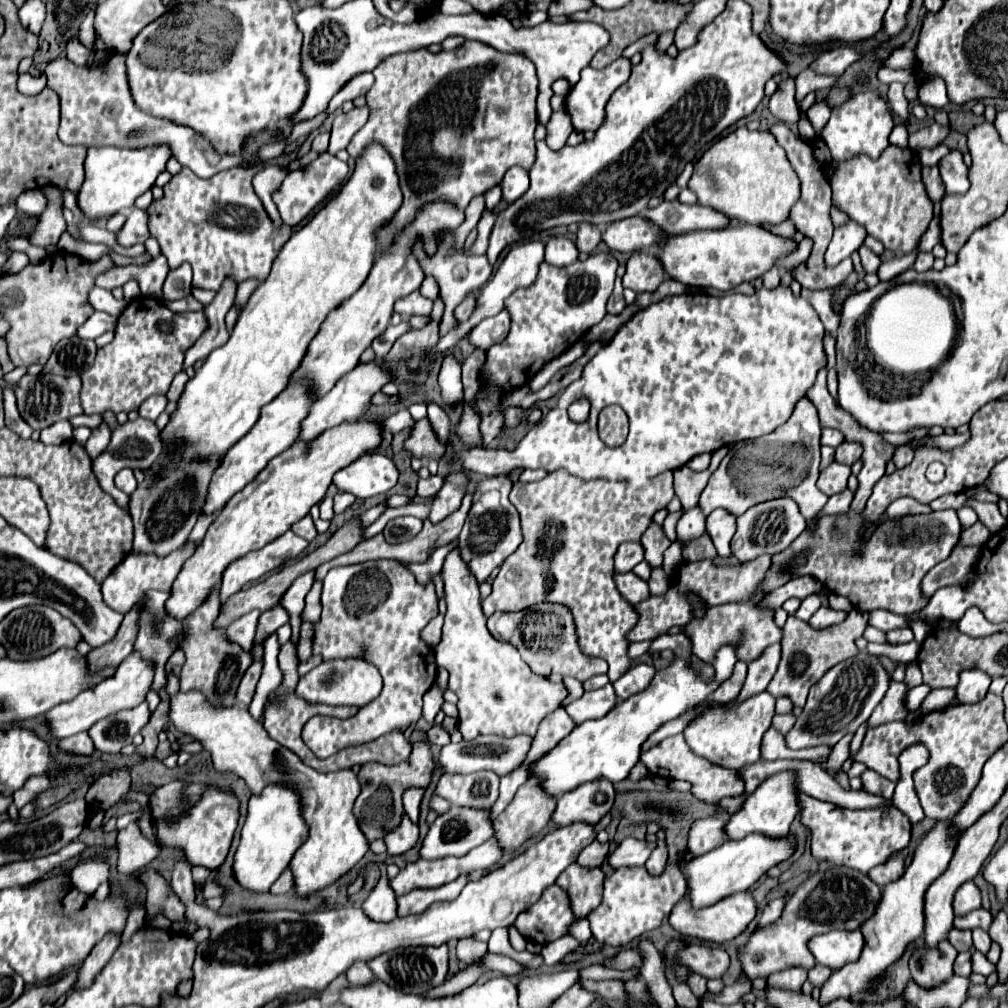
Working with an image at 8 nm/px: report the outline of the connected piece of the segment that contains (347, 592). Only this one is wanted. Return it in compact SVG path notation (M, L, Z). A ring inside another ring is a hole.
M371 560L365 564L355 566L341 566L327 572L323 580L321 604L323 614L319 622L313 624L313 654L319 654L323 660L347 660L347 658L361 658L377 666L383 676L383 692L369 702L365 708L347 720L337 720L331 716L313 716L303 728L303 740L313 750L317 758L329 758L335 752L357 746L363 742L377 740L389 732L405 732L409 726L417 724L421 718L423 696L435 684L437 676L437 662L433 656L433 648L425 644L421 638L421 630L429 624L431 618L437 616L437 592L435 586L423 586L415 580L413 572L403 566L399 560Z

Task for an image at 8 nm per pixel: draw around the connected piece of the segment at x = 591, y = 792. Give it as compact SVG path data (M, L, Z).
M593 780L561 796L557 800L557 810L553 814L553 820L559 826L575 824L575 822L585 822L593 826L605 814L609 814L613 806L615 806L613 784L607 780Z

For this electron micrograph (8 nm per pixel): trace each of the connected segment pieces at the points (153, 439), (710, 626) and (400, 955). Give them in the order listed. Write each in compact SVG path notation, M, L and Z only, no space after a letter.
M111 410L103 412L103 422L109 426L111 430L111 442L109 446L93 460L93 470L95 470L95 476L101 484L101 488L111 494L115 498L115 502L125 510L129 512L129 496L123 494L121 490L115 490L115 484L113 484L113 478L115 474L121 470L121 468L139 468L139 466L151 466L159 454L161 454L161 442L159 442L159 428L153 420L143 420L143 418L137 418L135 422L127 420L125 424L119 424L115 414Z
M721 604L713 606L705 618L693 620L687 624L685 634L693 642L693 654L701 660L713 660L717 654L717 648L733 646L737 660L751 662L755 660L767 646L779 642L783 638L783 630L773 622L773 612L759 610L757 604Z
M447 944L441 946L421 946L421 948L401 948L401 950L393 950L387 954L381 954L377 958L373 958L369 962L371 972L375 974L377 980L389 984L391 988L397 988L401 992L409 992L409 994L425 994L427 990L439 986L445 976L447 976Z

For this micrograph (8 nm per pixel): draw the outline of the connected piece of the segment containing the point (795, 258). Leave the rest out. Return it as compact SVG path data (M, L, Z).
M804 238L797 248L797 250L783 258L777 260L775 266L782 272L785 268L792 268L798 266L800 263L806 261L812 251L813 242L809 238Z

